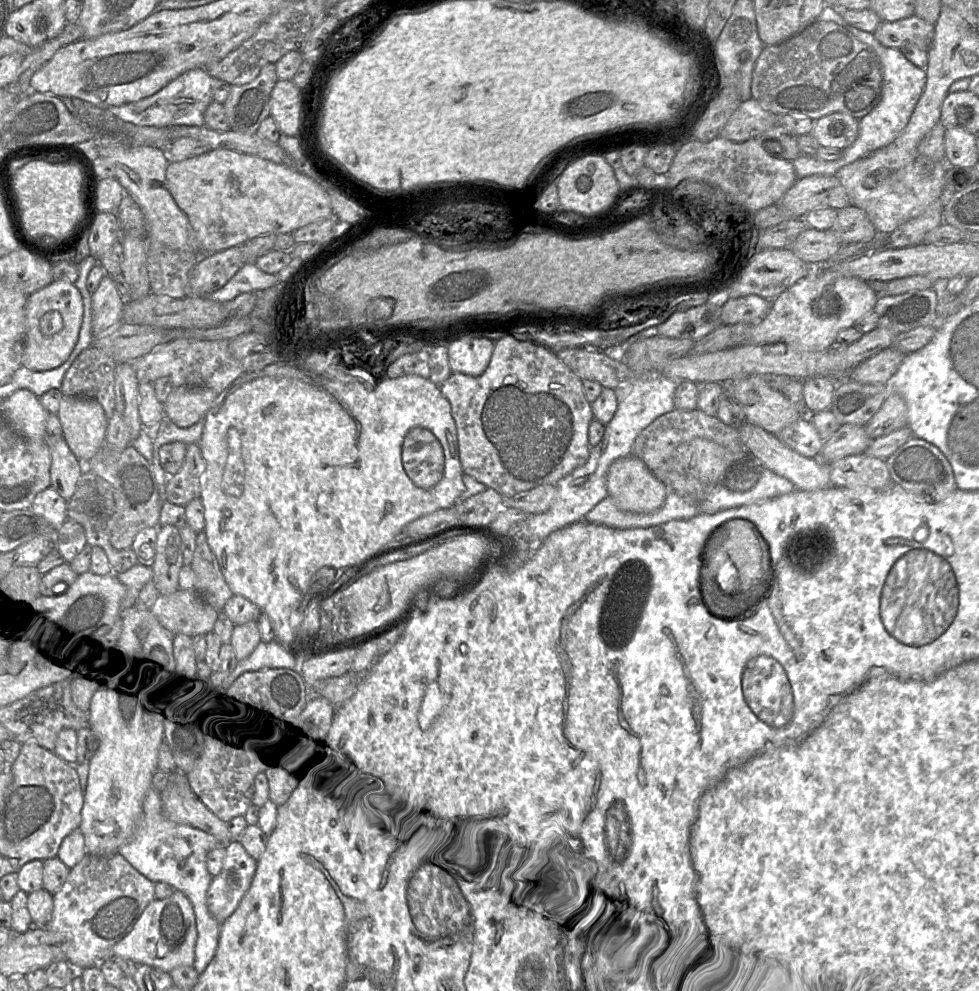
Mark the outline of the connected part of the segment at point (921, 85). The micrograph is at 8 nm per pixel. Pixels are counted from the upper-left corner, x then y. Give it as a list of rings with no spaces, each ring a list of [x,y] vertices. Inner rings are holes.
[[[825,6],[817,20],[832,21],[851,32],[858,40],[872,47],[879,55],[883,68],[883,87],[882,97],[876,107],[866,116],[859,120],[859,134],[857,139],[847,148],[843,149],[843,155],[838,160],[826,161],[801,154],[792,161],[798,178],[810,175],[835,175],[843,166],[863,158],[872,152],[892,143],[907,126],[914,108],[922,95],[926,84],[925,69],[918,68],[912,64],[897,48],[889,48],[882,45],[871,32],[862,31],[849,23],[842,17],[839,9],[833,9],[831,6]]]

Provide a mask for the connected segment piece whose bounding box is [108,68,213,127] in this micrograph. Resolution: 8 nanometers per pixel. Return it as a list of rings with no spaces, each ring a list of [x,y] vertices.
[[[191,69],[169,82],[155,94],[108,110],[116,117],[139,126],[204,126],[204,112],[213,101],[212,77],[204,69]]]

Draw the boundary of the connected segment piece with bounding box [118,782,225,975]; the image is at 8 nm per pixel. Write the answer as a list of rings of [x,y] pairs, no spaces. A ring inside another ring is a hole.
[[[151,784],[151,788],[146,793],[142,803],[142,816],[138,828],[130,841],[120,847],[120,853],[137,871],[152,882],[166,882],[175,889],[183,892],[191,901],[197,925],[197,942],[195,947],[194,967],[201,975],[213,960],[219,943],[221,924],[210,914],[207,906],[207,891],[212,883],[213,877],[207,868],[207,856],[209,852],[219,846],[225,846],[213,835],[194,828],[189,825],[176,824],[170,821],[163,812],[161,792],[156,791]]]

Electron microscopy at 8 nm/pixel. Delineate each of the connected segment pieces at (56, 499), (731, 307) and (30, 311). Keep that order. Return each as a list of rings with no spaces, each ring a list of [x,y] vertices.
[[[52,486],[39,492],[31,509],[58,530],[67,517],[67,502]]]
[[[756,295],[728,298],[721,306],[721,325],[756,324],[769,312],[771,301]]]
[[[53,281],[28,296],[22,366],[33,371],[47,371],[62,365],[77,343],[82,318],[83,298],[70,282]]]

